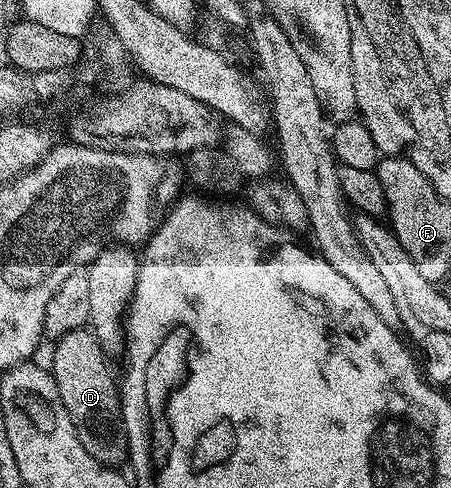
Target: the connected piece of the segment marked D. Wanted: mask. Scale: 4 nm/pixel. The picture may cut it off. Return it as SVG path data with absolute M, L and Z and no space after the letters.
M88 328L75 332L67 332L56 339L53 350L53 366L51 373L59 388L59 396L63 408L71 416L71 424L75 424L75 432L79 436L79 444L95 456L102 466L120 467L126 461L129 445L125 443L125 428L121 424L121 403L119 386L115 374L109 371L107 356L99 344L99 340Z

